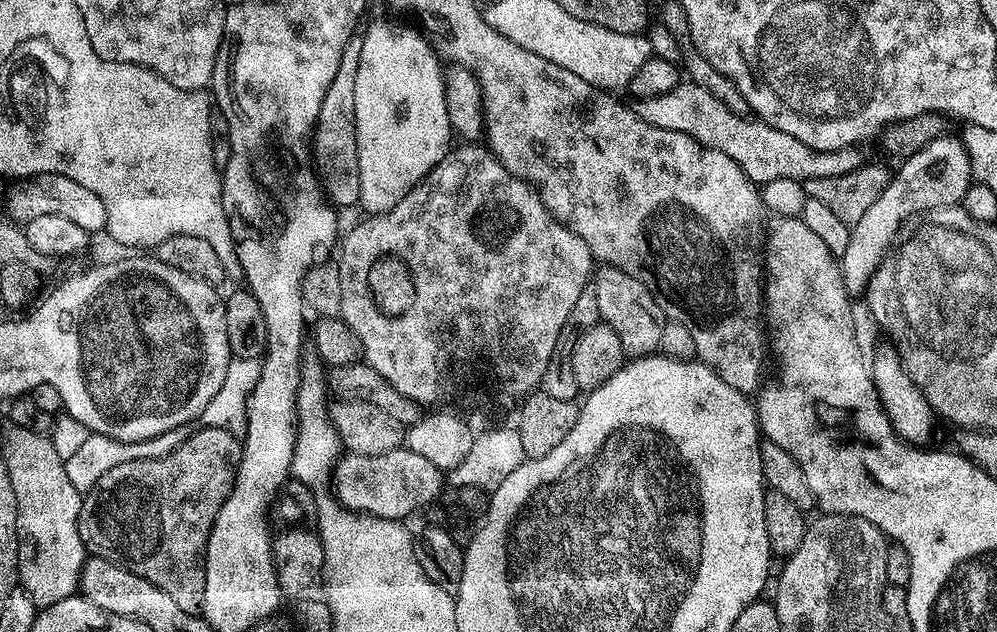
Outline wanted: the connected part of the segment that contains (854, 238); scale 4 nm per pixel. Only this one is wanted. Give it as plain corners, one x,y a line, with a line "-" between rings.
951,134
939,136
934,142
930,142
925,148
915,152
913,156
907,157
901,164
904,165
897,172
891,173
886,190
882,190
882,194
878,194
878,202
874,202
874,206
870,206
870,210
866,210
866,214
862,214
862,218
858,218
858,222
851,225
850,242
838,258
840,277
849,297
863,297
867,293
868,283
871,282
872,276
893,245
897,243
898,237
901,235
900,227
915,212
923,214
931,208
950,208
959,205
974,183
971,162
964,143
960,138
952,137

